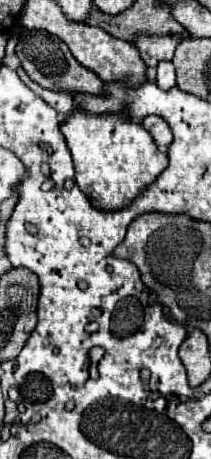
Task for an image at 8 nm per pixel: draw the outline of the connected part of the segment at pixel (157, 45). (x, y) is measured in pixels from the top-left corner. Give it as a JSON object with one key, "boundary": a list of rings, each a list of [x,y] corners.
{"boundary":[[[138,34],[138,38],[132,44],[138,48],[144,64],[148,64],[150,68],[156,68],[158,62],[172,60],[174,50],[180,44],[180,40],[182,40],[182,36],[170,36],[170,34],[166,34],[166,36],[142,36],[142,34]]]}

